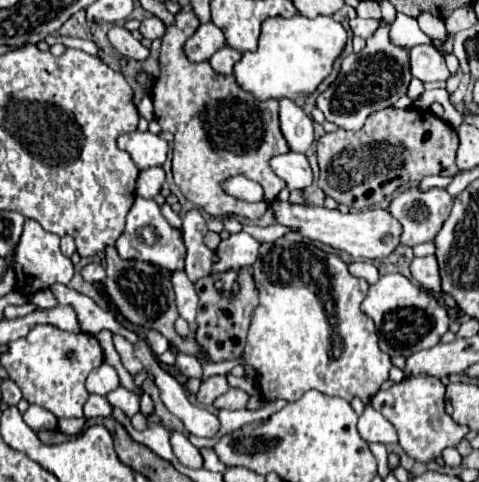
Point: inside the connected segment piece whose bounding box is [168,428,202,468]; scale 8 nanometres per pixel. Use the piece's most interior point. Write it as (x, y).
(189, 455)

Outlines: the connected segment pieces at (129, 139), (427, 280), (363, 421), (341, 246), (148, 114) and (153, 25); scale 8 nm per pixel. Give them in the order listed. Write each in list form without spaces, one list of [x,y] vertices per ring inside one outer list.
[[[128,132],[118,136],[116,142],[120,150],[126,150],[132,156],[134,164],[140,170],[146,170],[150,166],[162,166],[166,160],[168,142],[152,132]]]
[[[426,256],[426,258],[414,258],[410,264],[410,272],[412,278],[428,288],[428,290],[436,290],[440,292],[440,278],[438,278],[438,264],[434,256]]]
[[[366,404],[364,412],[358,418],[358,434],[368,442],[382,442],[382,444],[392,444],[398,440],[394,426],[384,418],[378,416],[378,412]]]
[[[272,200],[270,210],[274,220],[282,226],[296,230],[300,236],[332,246],[338,252],[346,252],[352,258],[386,258],[398,246],[398,234],[402,232],[398,222],[386,214],[386,210],[366,210],[366,212],[348,212],[328,210],[324,206],[308,206],[308,204],[292,204],[284,200]]]
[[[145,96],[138,104],[137,110],[139,114],[146,118],[148,122],[151,122],[154,119],[154,112],[153,112],[153,103],[151,97]]]
[[[150,16],[146,18],[142,24],[140,24],[140,34],[148,40],[154,40],[154,38],[160,38],[164,34],[164,24],[156,18],[156,16]]]

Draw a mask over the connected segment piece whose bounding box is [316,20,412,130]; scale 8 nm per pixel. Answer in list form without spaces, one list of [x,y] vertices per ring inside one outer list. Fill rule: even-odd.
[[[380,20],[378,30],[366,40],[366,46],[360,52],[354,52],[342,60],[338,78],[318,96],[316,106],[324,112],[326,120],[334,122],[344,130],[360,130],[364,120],[378,110],[392,106],[400,96],[406,94],[410,74],[410,56],[408,48],[396,46],[390,42],[390,24]]]

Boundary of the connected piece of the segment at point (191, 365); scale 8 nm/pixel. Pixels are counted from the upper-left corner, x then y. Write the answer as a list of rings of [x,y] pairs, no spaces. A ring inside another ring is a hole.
[[[178,354],[176,356],[176,366],[180,368],[180,372],[188,378],[202,378],[202,364],[196,358],[190,358],[188,354]]]

